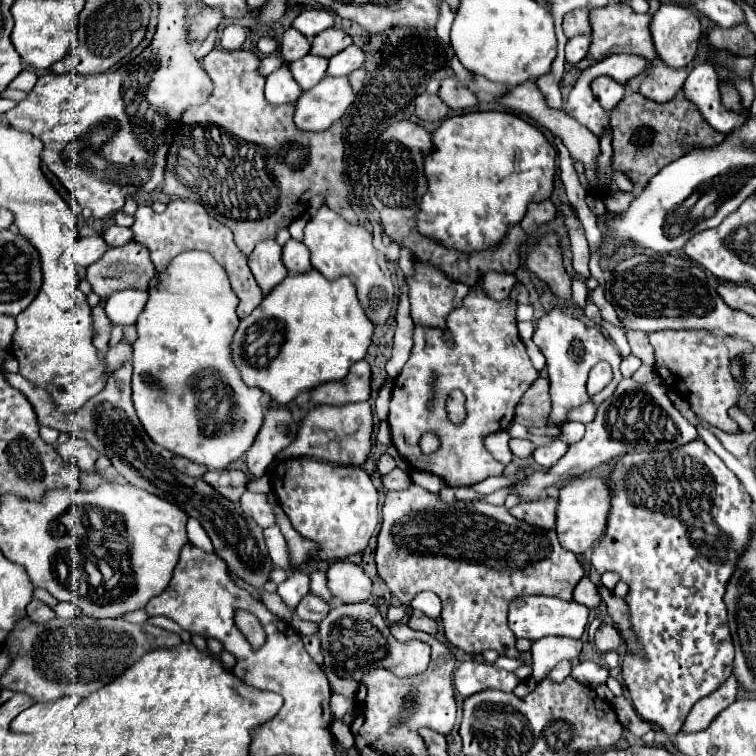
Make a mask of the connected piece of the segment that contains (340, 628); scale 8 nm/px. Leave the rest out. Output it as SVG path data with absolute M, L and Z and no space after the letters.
M354 603L354 605L332 607L330 613L326 615L326 619L320 623L320 639L322 639L324 667L328 671L336 673L338 677L346 677L346 679L354 679L354 681L360 681L364 677L364 673L370 673L372 669L388 669L400 677L410 677L410 675L422 673L430 661L430 645L420 639L412 639L406 643L394 639L386 621L382 619L376 605L372 605L372 603Z

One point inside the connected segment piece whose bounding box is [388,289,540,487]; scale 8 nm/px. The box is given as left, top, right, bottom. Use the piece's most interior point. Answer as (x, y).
(486, 360)

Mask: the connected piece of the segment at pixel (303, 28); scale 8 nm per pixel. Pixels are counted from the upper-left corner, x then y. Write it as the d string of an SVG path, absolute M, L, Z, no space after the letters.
M306 9L292 23L292 27L298 29L308 39L330 29L332 25L334 25L334 15L326 9Z

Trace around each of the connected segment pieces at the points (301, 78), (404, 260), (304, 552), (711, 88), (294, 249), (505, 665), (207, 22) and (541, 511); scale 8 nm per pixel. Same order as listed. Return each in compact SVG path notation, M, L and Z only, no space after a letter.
M306 55L298 61L292 61L288 65L294 81L300 85L300 89L310 89L314 87L326 73L326 67L328 67L328 59L324 57L316 57L316 55Z
M402 247L402 253L400 253L400 269L404 273L404 277L412 277L414 275L414 261L412 261L412 253L408 253L408 249Z
M270 491L268 493L268 499L270 499L270 505L272 505L272 511L276 513L276 525L282 529L286 541L288 541L288 549L290 549L290 557L292 557L292 567L298 567L300 563L308 561L312 557L312 553L316 551L316 545L308 539L302 539L290 525L288 517L284 515L284 511L280 509L278 501L276 501L276 495Z
M696 65L686 81L684 81L684 93L688 101L692 101L702 117L708 121L710 127L714 127L718 133L730 133L734 127L742 125L746 117L740 117L720 103L720 91L718 91L718 73L712 65Z
M290 239L282 249L282 263L288 269L288 273L306 273L312 269L310 265L310 253L304 247L304 243Z
M499 657L494 666L507 671L515 671L518 667L525 665L523 659L510 659L508 657Z
M206 7L190 21L190 37L194 41L202 41L220 21L222 21L222 13L214 7Z
M542 497L542 499L536 499L536 501L522 501L516 507L512 507L510 513L524 523L544 527L544 529L554 529L556 499Z

